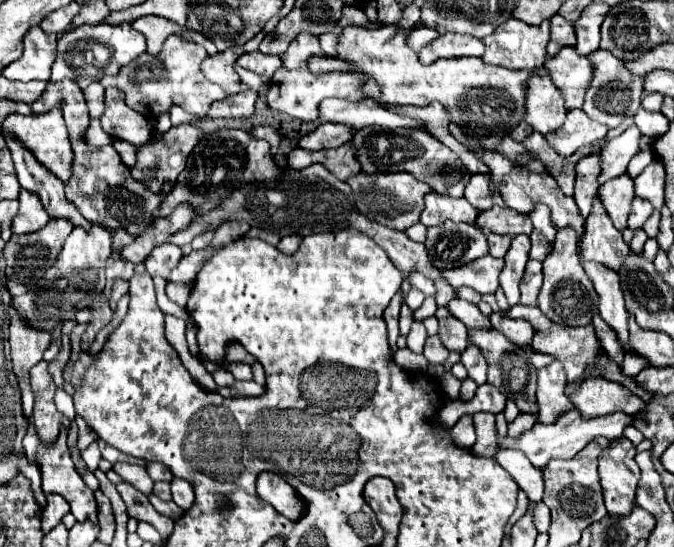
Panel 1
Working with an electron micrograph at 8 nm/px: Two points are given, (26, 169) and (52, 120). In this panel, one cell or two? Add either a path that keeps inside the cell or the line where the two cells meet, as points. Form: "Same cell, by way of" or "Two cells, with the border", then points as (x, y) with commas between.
Two cells, with the border (13, 136), (54, 176)

